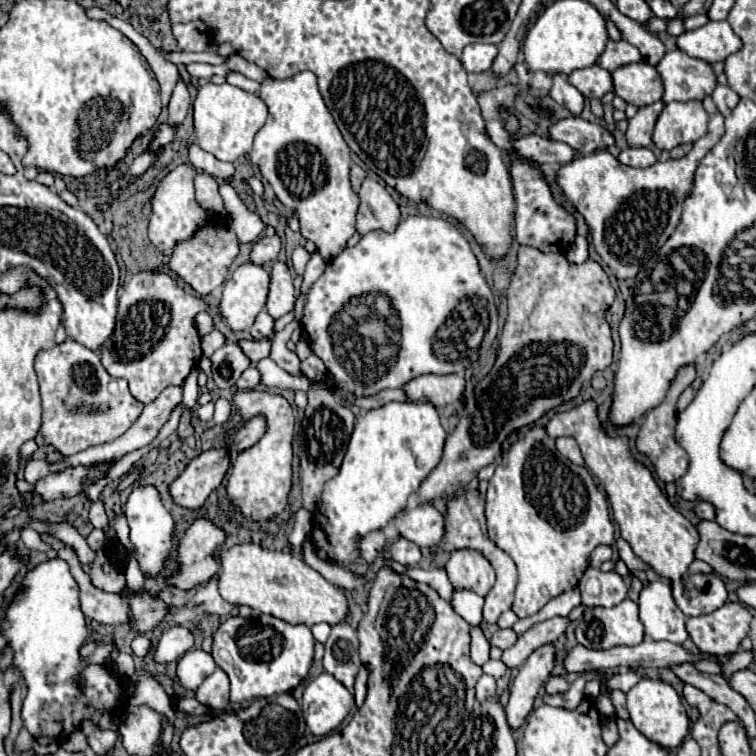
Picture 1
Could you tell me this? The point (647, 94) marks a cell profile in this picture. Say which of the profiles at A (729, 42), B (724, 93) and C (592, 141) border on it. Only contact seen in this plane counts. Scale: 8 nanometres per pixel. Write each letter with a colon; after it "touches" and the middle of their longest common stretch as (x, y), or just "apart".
A: apart
B: apart
C: apart

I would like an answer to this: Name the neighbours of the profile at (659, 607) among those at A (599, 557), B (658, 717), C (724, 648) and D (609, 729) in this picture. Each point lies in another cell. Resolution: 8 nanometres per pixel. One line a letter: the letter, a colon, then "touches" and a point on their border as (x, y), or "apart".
A: apart
B: apart
C: touches (685, 627)
D: apart

